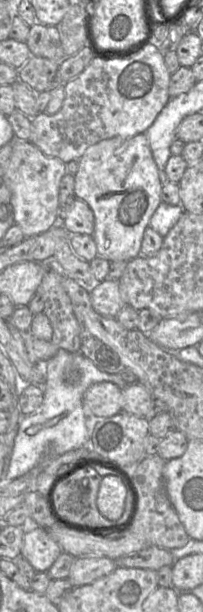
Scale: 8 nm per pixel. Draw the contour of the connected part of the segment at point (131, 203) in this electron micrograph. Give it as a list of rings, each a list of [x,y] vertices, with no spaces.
[[[145,133],[113,137],[89,146],[79,158],[75,196],[84,200],[94,214],[92,237],[97,257],[130,261],[140,255],[141,243],[149,220],[161,201],[162,184]]]

